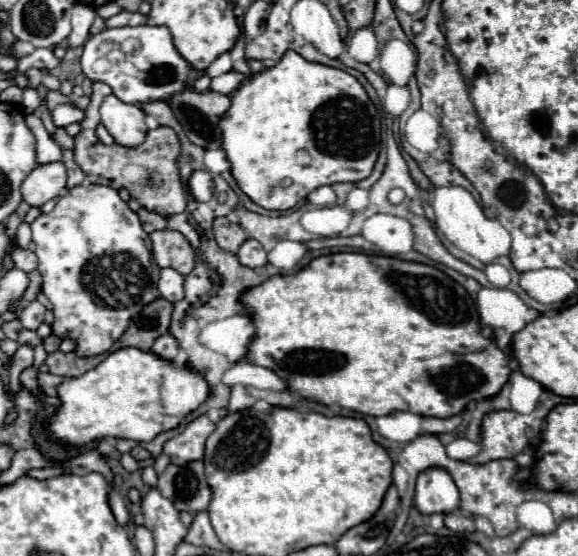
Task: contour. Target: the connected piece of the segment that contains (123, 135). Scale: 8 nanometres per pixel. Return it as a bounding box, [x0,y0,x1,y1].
[102,94,146,146]

